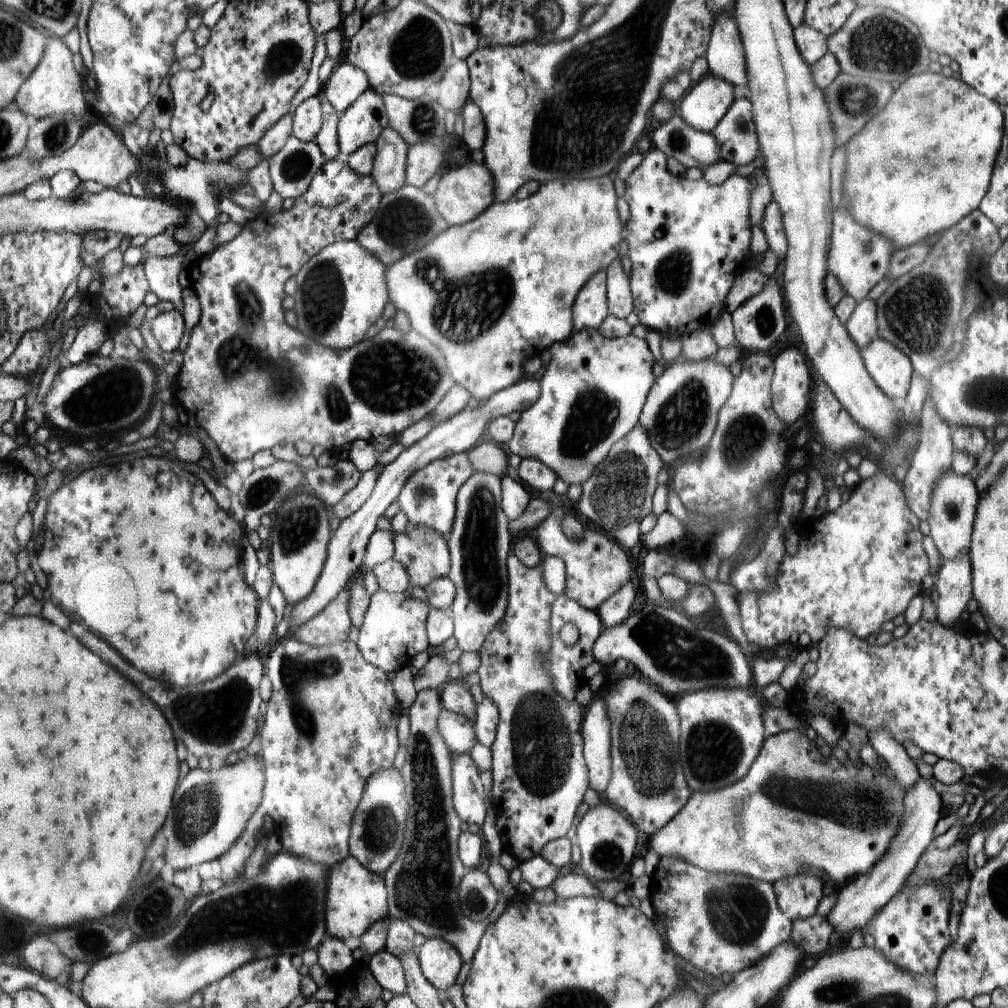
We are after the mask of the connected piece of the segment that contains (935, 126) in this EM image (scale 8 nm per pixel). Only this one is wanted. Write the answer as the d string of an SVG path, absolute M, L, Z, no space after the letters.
M931 70L903 80L887 106L845 144L845 178L841 186L849 198L851 216L863 228L893 242L897 246L895 250L925 242L931 234L941 234L953 228L979 208L991 184L1001 138L1001 106L979 94L963 80L945 78L943 74L933 74Z

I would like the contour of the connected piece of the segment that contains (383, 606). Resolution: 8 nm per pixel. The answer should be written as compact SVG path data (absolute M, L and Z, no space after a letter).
M377 590L373 594L371 600L371 608L367 612L365 624L359 630L359 648L363 652L363 656L379 666L385 672L397 672L403 666L411 666L413 658L427 650L431 644L429 640L429 630L427 630L427 620L431 616L431 604L423 602L423 600L415 600L413 596L405 596L405 594L391 594L387 590Z

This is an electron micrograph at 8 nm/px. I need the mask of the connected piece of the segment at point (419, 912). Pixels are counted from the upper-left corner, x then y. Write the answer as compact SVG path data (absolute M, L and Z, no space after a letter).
M423 690L417 694L417 700L409 708L409 720L411 720L411 736L409 742L405 744L409 750L407 764L403 768L403 778L407 782L407 800L411 804L411 814L409 814L409 824L407 824L407 838L403 844L403 852L395 860L395 864L387 870L383 876L387 880L387 890L389 890L389 902L391 902L391 918L395 920L405 920L413 926L417 934L423 934L427 940L433 938L443 938L451 942L461 954L465 962L475 960L479 946L483 942L483 936L495 920L505 912L507 908L507 898L499 894L499 902L493 910L493 914L487 918L487 922L473 922L463 914L461 900L459 900L459 886L463 884L463 878L469 874L467 866L463 864L459 856L459 838L463 836L463 818L459 816L459 810L455 808L455 780L453 780L453 752L447 746L447 740L443 738L441 732L441 712L443 712L443 696L441 690Z

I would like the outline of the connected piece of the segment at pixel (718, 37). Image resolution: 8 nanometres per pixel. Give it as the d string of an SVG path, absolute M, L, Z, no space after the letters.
M721 14L711 30L711 40L707 46L709 74L723 78L733 88L747 86L745 52L741 48L741 36L735 24L735 16Z

